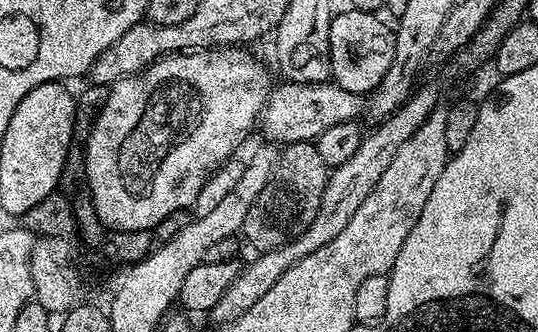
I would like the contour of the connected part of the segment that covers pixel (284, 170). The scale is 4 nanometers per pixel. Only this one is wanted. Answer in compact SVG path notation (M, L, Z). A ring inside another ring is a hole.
M315 141L287 143L280 150L272 179L268 181L266 188L262 188L262 192L258 192L258 200L250 204L250 212L246 212L242 238L256 252L267 252L306 232L306 228L310 227L318 214L329 171L330 167L322 164L322 156L318 156Z

